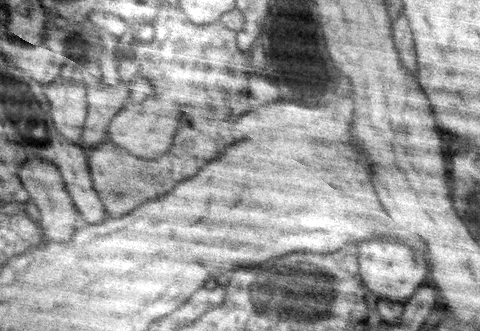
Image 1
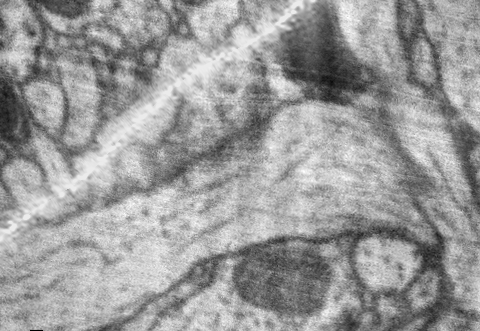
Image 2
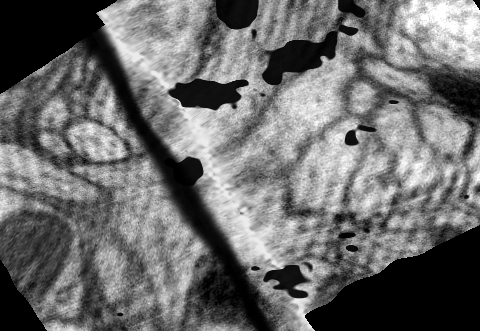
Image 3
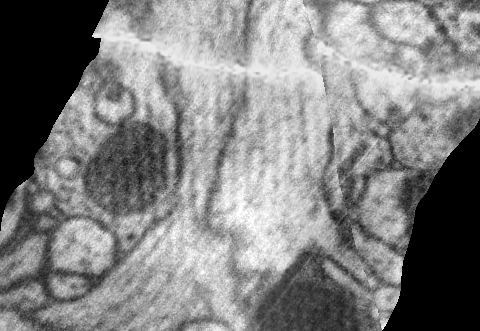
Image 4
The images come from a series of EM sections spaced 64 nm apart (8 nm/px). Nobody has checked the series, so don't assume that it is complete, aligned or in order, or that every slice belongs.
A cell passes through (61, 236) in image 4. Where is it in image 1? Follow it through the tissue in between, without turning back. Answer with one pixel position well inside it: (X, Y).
(390, 270)

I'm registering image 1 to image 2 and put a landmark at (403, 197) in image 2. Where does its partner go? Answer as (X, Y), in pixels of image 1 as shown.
(376, 200)

